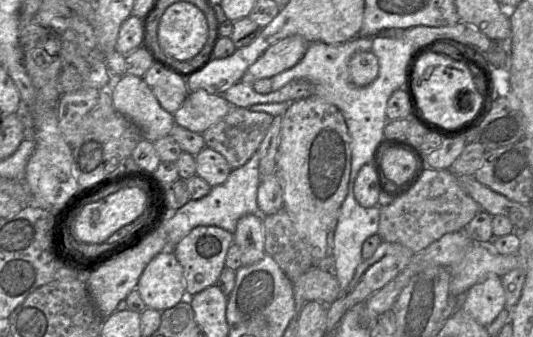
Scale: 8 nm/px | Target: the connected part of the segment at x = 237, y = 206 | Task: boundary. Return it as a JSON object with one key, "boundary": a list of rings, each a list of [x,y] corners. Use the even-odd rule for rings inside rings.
{"boundary":[[[258,151],[241,167],[231,170],[227,180],[218,186],[212,187],[210,192],[198,199],[189,200],[178,210],[169,213],[162,227],[167,233],[167,249],[172,250],[196,226],[218,226],[234,233],[240,218],[248,214],[259,213],[257,191],[261,181],[259,172]]]}

